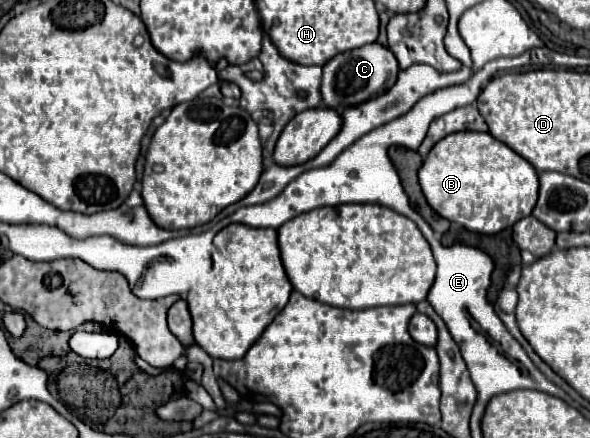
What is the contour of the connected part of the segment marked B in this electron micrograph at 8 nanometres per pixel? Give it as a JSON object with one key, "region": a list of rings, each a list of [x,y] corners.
{"region":[[[459,131],[441,139],[419,169],[429,205],[445,219],[469,231],[493,235],[531,215],[539,193],[539,175],[521,155],[489,133]]]}

